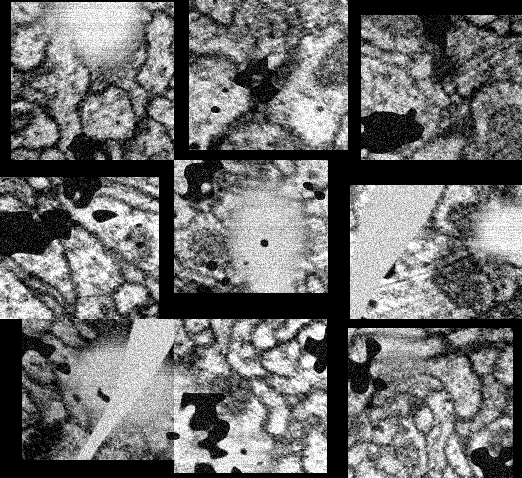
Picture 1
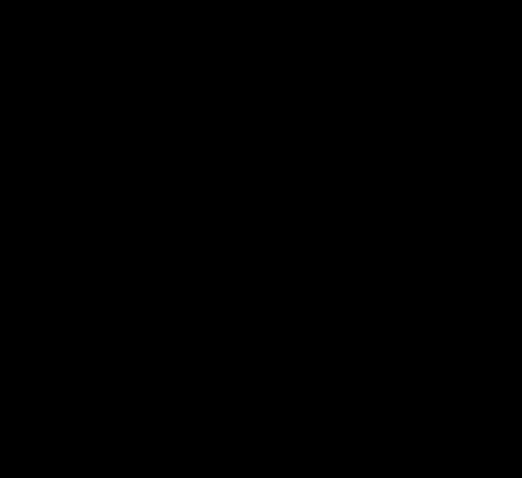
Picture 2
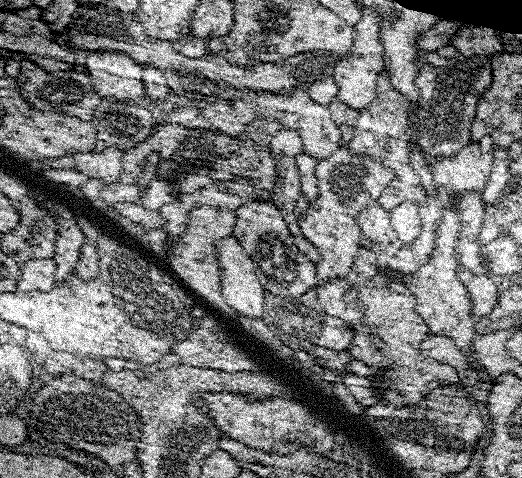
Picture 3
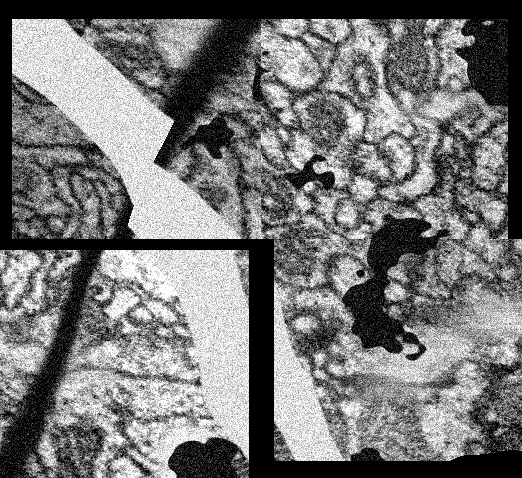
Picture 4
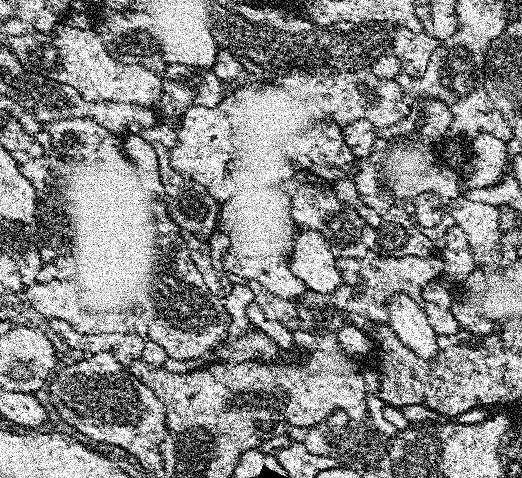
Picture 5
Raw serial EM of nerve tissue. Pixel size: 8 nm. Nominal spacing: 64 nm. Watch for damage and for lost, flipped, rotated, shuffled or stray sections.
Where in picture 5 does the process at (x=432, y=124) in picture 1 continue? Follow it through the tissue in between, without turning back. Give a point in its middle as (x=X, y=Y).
(x=307, y=402)

